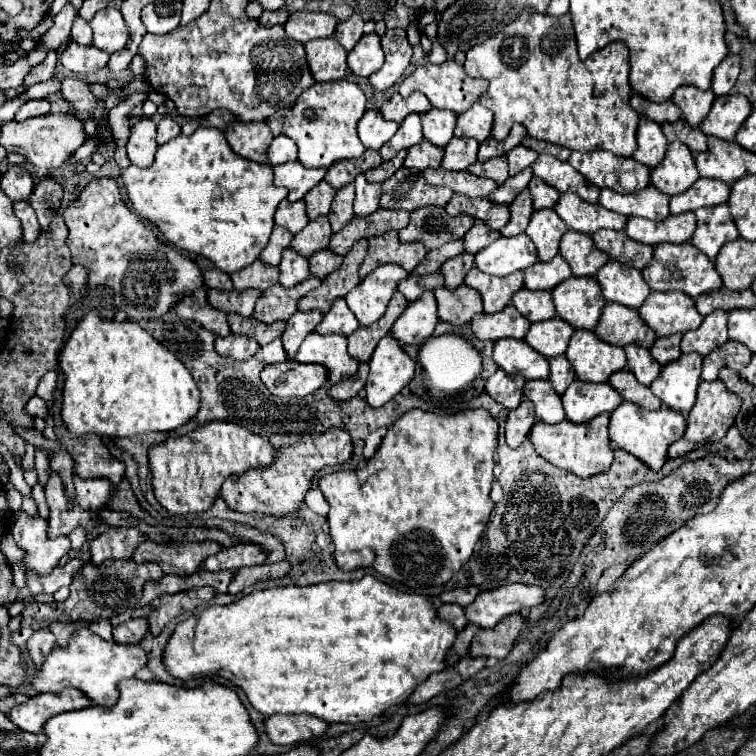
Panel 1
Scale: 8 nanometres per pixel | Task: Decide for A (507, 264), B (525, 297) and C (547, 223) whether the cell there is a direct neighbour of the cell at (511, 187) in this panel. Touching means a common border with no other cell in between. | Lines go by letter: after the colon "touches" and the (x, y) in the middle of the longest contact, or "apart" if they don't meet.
A: apart
B: apart
C: apart

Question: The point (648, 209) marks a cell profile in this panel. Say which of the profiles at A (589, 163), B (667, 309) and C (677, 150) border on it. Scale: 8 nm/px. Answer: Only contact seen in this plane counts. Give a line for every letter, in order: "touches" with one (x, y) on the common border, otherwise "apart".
A: touches (625, 192)
B: apart
C: touches (659, 190)

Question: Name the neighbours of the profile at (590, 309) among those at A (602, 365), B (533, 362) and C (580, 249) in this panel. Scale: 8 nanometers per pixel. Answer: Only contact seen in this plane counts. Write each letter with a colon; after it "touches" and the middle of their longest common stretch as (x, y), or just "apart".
A: touches (584, 328)
B: apart
C: touches (583, 276)

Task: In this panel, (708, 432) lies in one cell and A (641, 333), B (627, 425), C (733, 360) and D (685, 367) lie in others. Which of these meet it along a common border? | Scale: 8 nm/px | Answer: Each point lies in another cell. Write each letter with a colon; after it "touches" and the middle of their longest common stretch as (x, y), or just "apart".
A: apart
B: touches (677, 439)
C: touches (709, 380)
D: touches (695, 398)

